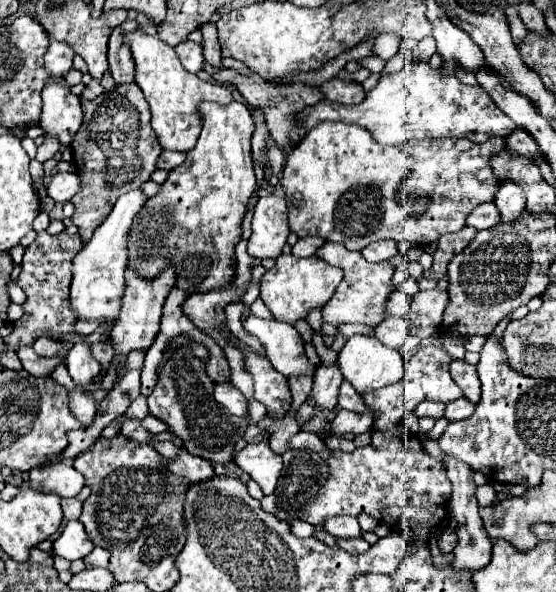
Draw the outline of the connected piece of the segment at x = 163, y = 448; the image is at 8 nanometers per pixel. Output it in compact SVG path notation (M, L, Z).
M166 441L166 443L152 443L154 447L158 447L158 453L160 455L164 455L164 459L174 459L176 455L178 455L178 451L180 451L180 447L178 445L174 445L174 443L170 443L170 441Z

